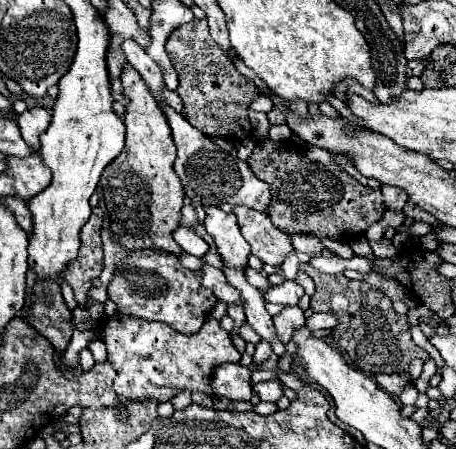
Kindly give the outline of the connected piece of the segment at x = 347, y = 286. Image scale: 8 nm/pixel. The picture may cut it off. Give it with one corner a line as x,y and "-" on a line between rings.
302,264
306,274
312,276
316,284
316,292
310,302
312,312
330,312
338,318
338,326
332,328
330,338
332,346
342,352
342,356
358,370
368,376
376,374
402,374
408,372
408,364
412,358
428,360
428,352
418,348
410,336
410,324
406,316
400,316
392,308
392,300
380,290
372,288
360,280
348,280
344,274
324,274
312,268
310,264

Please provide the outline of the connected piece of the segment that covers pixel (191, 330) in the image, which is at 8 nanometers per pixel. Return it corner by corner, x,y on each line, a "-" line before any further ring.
132,250
128,254
128,258
120,260
118,266
116,266
114,278
108,284
108,298
116,304
118,312
124,314
124,316
136,316
136,318
144,318
144,320
166,322
174,330
178,330
180,334
190,336
190,334
196,334
202,328
204,320
210,316
214,304
218,302
214,292
204,288
200,282
202,282
202,272
184,268
174,254
162,252
162,250

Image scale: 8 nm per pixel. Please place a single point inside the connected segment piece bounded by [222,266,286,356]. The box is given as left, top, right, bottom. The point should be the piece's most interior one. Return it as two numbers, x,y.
258,318

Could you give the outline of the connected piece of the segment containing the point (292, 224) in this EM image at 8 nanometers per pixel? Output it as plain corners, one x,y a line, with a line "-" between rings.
266,140
256,144
248,166
262,182
270,186
270,220
290,236
312,234
316,238
332,238
342,242
350,236
366,232
366,228
376,224
386,210
380,190
362,186
340,168
326,168
320,162
308,160
304,150
292,140

